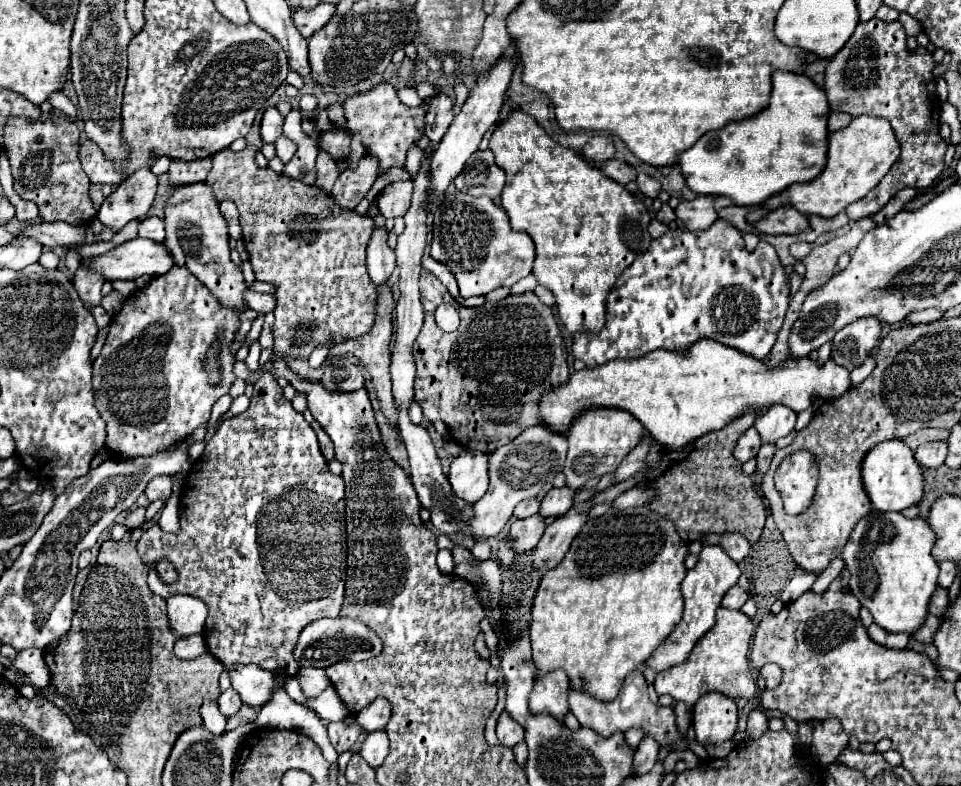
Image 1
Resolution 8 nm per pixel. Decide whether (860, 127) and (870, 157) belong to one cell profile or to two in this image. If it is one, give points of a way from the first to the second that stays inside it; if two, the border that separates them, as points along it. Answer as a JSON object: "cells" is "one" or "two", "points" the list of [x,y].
{"cells":"one","points":[[856,132]]}

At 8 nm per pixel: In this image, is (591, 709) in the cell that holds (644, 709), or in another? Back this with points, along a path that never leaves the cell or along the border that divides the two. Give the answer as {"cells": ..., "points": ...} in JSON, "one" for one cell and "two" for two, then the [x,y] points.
{"cells":"one","points":[[636,715]]}

